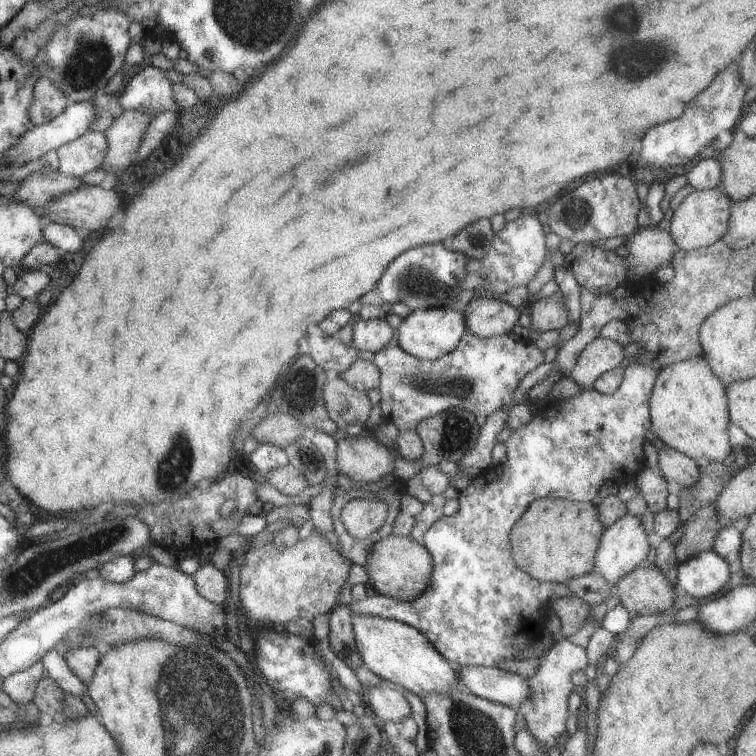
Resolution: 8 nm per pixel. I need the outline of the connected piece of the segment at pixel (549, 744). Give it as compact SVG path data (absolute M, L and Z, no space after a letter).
M558 639L539 658L539 666L534 675L526 678L531 695L517 707L521 725L541 744L541 750L550 751L561 744L562 734L566 731L568 718L568 696L572 694L573 682L571 676L579 670L584 670L588 664L587 654L583 648L570 642Z

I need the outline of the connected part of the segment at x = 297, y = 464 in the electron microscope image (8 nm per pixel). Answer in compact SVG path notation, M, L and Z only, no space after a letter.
M303 435L284 450L289 458L289 464L306 475L309 486L322 483L326 478L326 467L323 456L310 439Z

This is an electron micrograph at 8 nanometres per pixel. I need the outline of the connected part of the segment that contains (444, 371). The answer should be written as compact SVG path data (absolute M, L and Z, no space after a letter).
M466 331L458 346L436 360L421 359L401 350L397 343L391 343L375 352L372 362L380 369L380 391L382 424L393 422L400 431L414 431L425 418L437 415L446 409L460 407L473 415L491 415L494 411L510 407L517 385L526 374L544 363L544 352L531 340L514 340L510 333L482 338Z

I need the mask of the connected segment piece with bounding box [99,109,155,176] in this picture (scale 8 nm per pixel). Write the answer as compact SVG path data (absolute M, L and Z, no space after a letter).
M128 109L104 131L108 141L103 163L99 168L116 176L125 172L137 161L137 150L142 142L146 127L155 117L144 111Z

